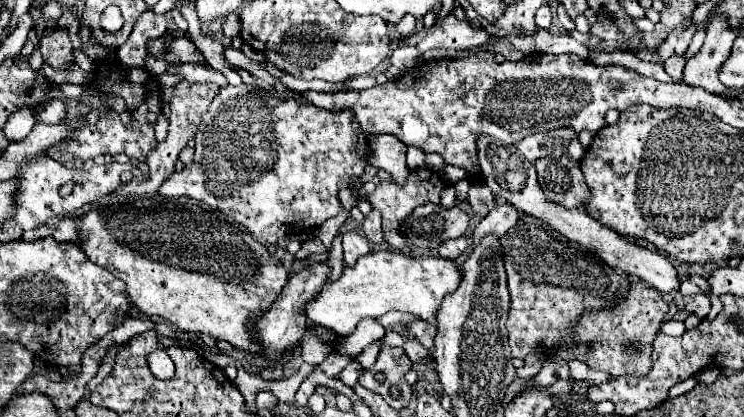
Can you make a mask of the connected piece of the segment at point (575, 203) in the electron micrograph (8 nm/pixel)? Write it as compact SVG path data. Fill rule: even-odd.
M559 157L557 161L537 159L535 169L539 185L549 201L561 207L583 207L589 199L589 187L579 163L569 157Z

